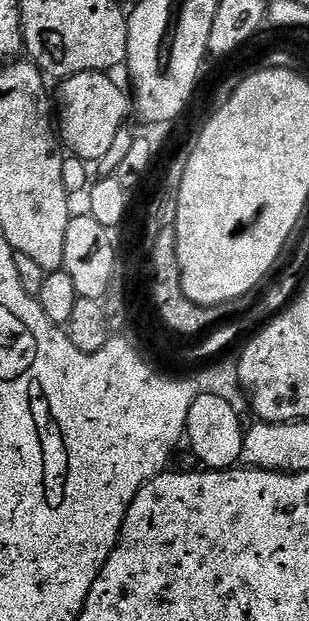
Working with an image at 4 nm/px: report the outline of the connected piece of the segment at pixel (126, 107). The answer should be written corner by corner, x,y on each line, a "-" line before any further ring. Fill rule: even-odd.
80,72
78,75
63,78
54,91
54,109
58,126
58,137
63,148
73,157
82,158
86,163
98,163
114,143
114,135
125,126
127,113
130,113
130,99
127,92
110,77
107,72

